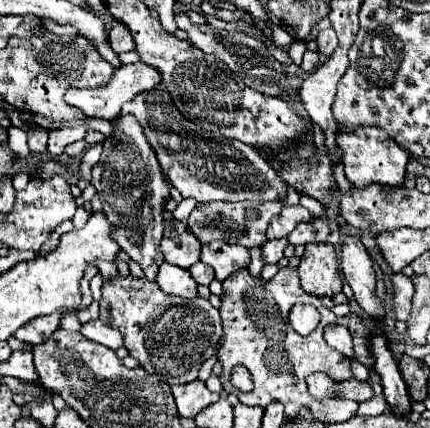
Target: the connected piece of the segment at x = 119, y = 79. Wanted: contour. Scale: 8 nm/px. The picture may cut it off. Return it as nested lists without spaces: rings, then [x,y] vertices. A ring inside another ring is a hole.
[[[137,62],[137,64],[129,64],[129,66],[123,66],[115,72],[115,76],[111,78],[111,82],[103,88],[93,88],[93,90],[85,90],[85,88],[69,88],[67,90],[67,104],[75,106],[75,108],[81,108],[87,116],[93,116],[93,118],[103,118],[103,120],[115,120],[115,116],[119,114],[121,110],[121,104],[125,104],[127,100],[135,98],[139,92],[149,92],[153,90],[155,86],[161,84],[161,76],[159,76],[159,70],[157,68],[151,68],[143,62]]]

